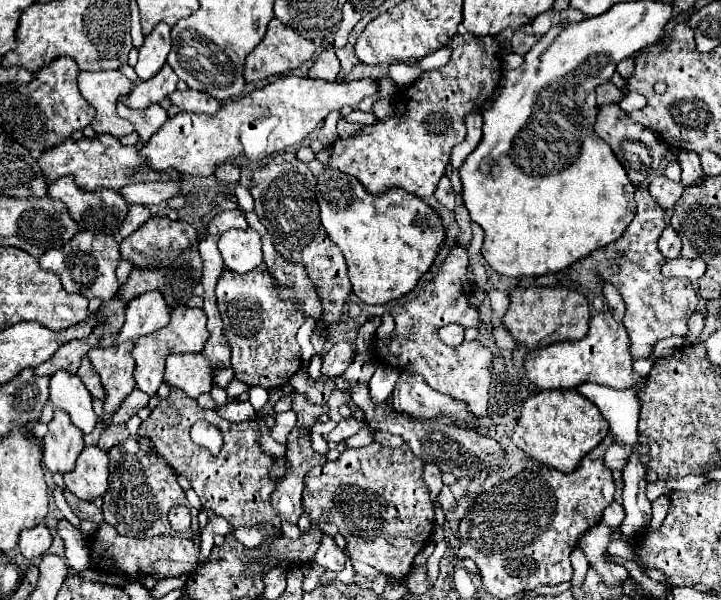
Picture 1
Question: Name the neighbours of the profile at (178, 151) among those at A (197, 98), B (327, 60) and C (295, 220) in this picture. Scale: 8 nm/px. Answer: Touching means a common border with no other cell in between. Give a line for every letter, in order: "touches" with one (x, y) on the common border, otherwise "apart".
A: touches (202, 112)
B: touches (322, 79)
C: touches (277, 153)

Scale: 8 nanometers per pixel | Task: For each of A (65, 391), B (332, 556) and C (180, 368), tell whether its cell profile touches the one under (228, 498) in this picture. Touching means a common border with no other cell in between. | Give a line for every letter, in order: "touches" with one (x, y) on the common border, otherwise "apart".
A: apart
B: apart
C: touches (184, 392)

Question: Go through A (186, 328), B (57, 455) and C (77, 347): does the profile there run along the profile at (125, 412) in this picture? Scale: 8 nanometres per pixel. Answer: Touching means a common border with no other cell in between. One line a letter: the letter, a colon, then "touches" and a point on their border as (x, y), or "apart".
A: touches (143, 391)
B: apart
C: apart

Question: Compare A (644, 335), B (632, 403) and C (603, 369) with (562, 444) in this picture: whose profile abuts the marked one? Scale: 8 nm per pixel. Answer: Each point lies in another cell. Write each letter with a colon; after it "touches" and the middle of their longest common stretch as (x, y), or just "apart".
A: apart
B: touches (595, 406)
C: touches (559, 388)

